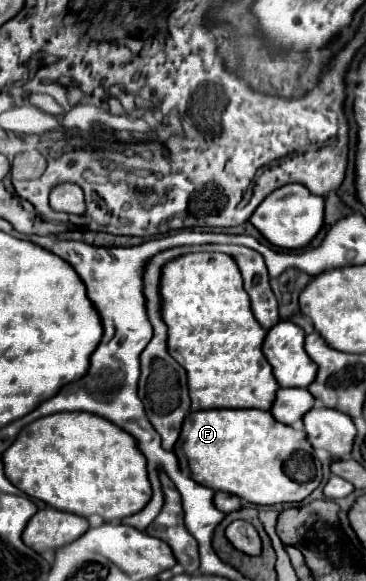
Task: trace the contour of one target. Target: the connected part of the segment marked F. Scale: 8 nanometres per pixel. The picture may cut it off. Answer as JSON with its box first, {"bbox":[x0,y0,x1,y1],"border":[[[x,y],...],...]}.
{"bbox":[175,409,321,505],"border":[[[207,409],[189,413],[183,421],[181,437],[175,443],[175,455],[179,459],[181,469],[193,481],[215,491],[237,495],[257,505],[303,501],[321,483],[321,463],[313,457],[313,447],[309,445],[305,433],[275,421],[271,413],[259,409]]]}

